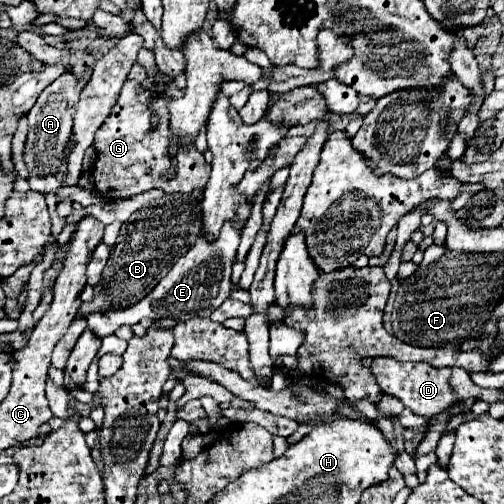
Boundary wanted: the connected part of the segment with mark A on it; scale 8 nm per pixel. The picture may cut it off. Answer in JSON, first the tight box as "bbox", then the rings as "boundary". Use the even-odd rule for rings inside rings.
{"bbox":[25,72,91,194],"boundary":[[[73,72],[63,74],[61,78],[57,78],[55,82],[51,82],[39,96],[39,100],[35,102],[35,106],[31,108],[31,112],[27,114],[29,118],[29,134],[27,134],[27,144],[25,144],[25,162],[29,168],[29,186],[35,192],[47,194],[47,192],[57,192],[59,190],[59,182],[55,178],[57,170],[61,168],[61,158],[63,158],[63,150],[69,142],[71,136],[71,128],[73,128],[73,114],[77,110],[77,102],[79,102],[79,94],[85,88],[85,84],[89,82],[91,76],[87,78],[79,78]]]}

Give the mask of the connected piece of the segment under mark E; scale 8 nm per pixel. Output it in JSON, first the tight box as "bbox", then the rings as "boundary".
{"bbox":[87,222,239,338],"boundary":[[[225,222],[215,242],[207,242],[203,234],[197,236],[195,246],[175,262],[169,274],[141,302],[137,302],[137,306],[129,306],[129,310],[107,310],[97,314],[87,314],[89,328],[99,338],[103,338],[113,334],[123,324],[127,326],[137,324],[141,318],[153,318],[153,320],[161,318],[189,320],[197,316],[209,318],[211,312],[219,308],[231,294],[231,268],[237,246],[239,246],[239,228],[235,222]]]}

